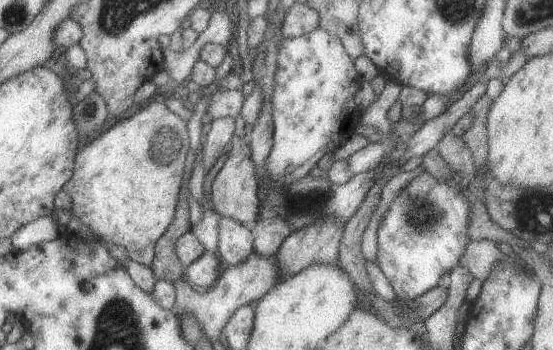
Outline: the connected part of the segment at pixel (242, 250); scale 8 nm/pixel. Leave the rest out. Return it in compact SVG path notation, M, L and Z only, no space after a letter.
M220 216L218 255L229 265L243 262L255 251L251 227L235 218Z

